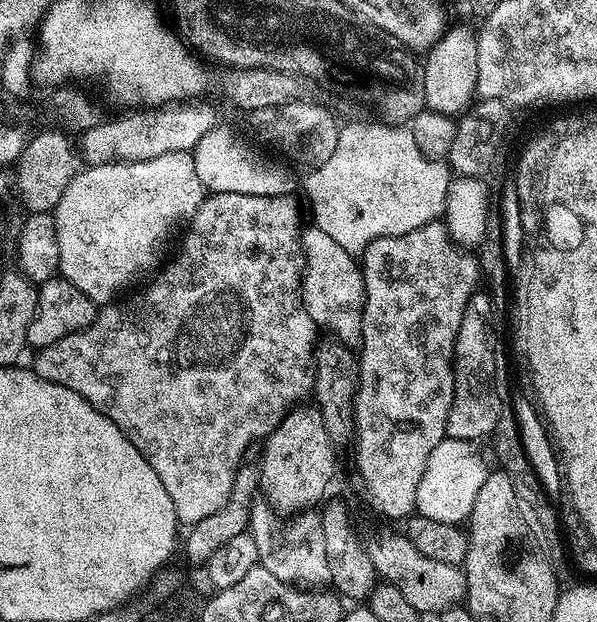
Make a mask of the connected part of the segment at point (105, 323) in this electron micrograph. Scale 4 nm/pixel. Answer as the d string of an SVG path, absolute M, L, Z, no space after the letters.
M225 192L205 195L192 219L187 221L188 233L185 234L176 257L172 261L169 259L151 277L152 285L145 292L138 293L129 304L109 302L103 305L97 311L92 325L74 334L66 334L66 338L58 338L58 342L39 349L35 353L36 361L31 361L32 371L46 378L46 382L54 382L58 386L66 386L74 390L74 394L82 394L82 398L86 398L90 406L106 414L106 418L110 418L114 426L118 426L126 433L129 442L140 451L142 458L146 458L146 462L154 466L154 474L158 474L162 486L166 486L166 494L170 494L170 502L174 502L176 519L181 525L195 526L198 522L202 522L202 518L210 518L214 510L222 510L222 506L226 506L226 502L237 487L236 475L240 472L240 463L243 462L248 447L255 440L263 441L275 431L289 412L303 401L300 400L303 396L313 395L312 381L316 367L318 325L304 309L304 299L301 296L302 273L305 266L300 208L296 205L296 199L295 195L255 196Z

